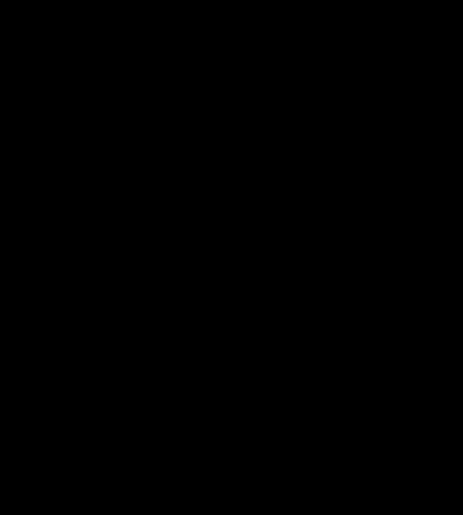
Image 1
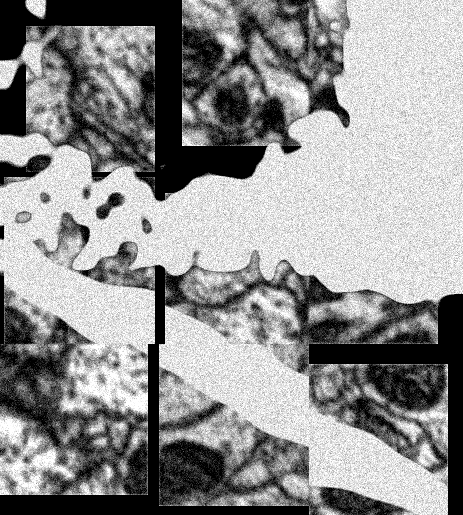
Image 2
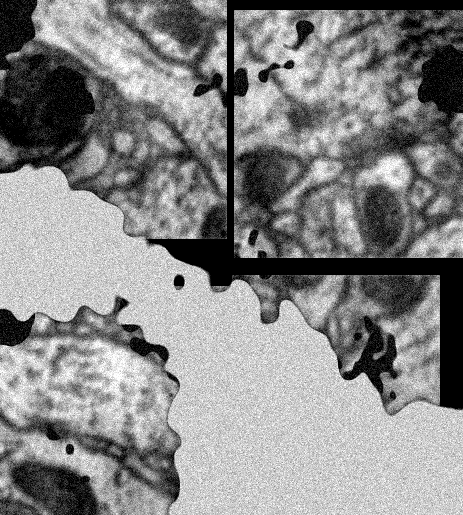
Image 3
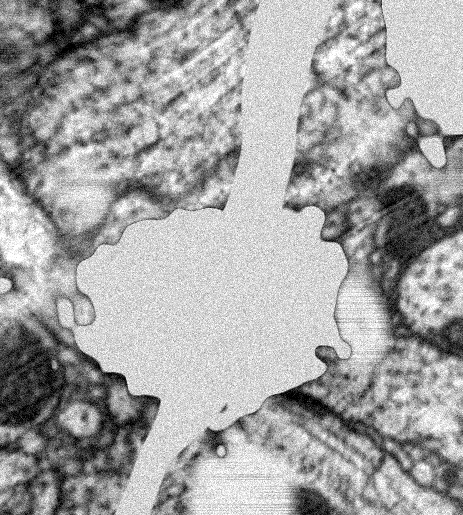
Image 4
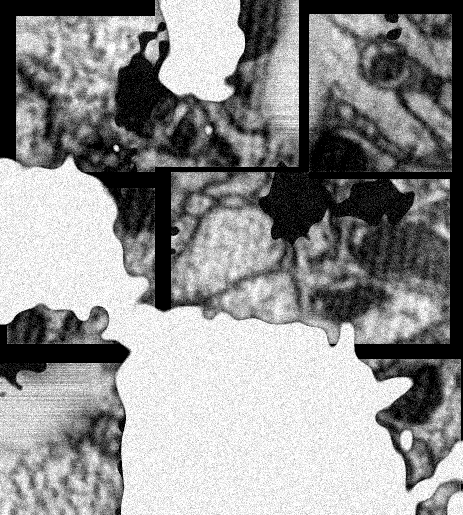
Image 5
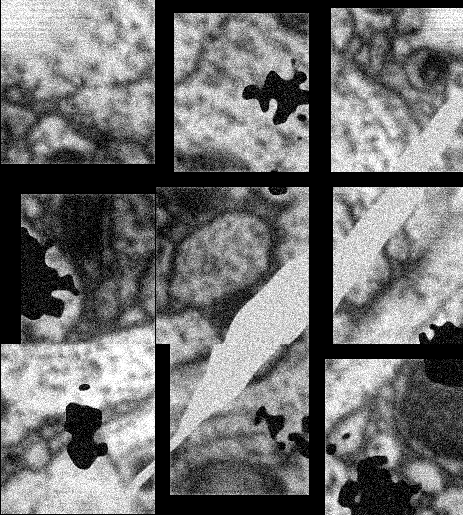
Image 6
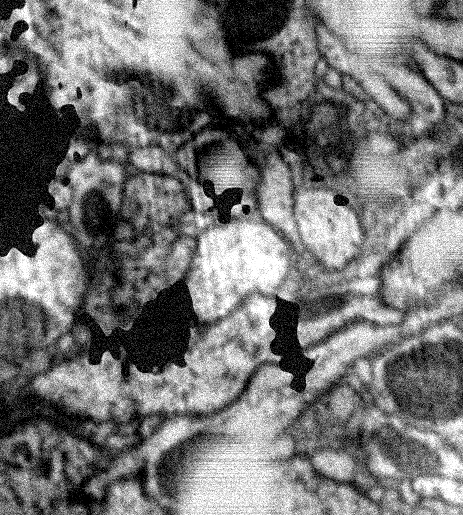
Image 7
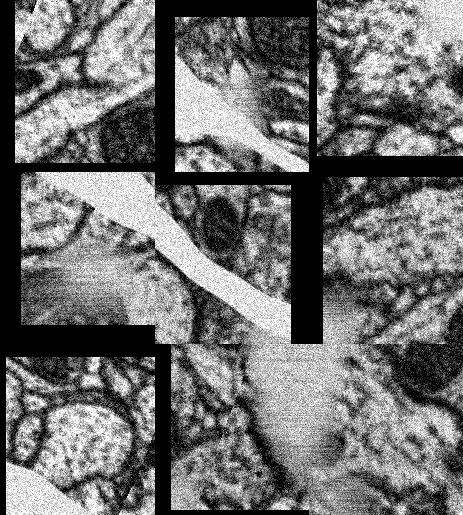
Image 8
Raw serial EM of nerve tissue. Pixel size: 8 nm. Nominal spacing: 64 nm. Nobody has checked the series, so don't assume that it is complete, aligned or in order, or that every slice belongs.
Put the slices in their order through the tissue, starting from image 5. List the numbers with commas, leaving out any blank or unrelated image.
5, 2, 7, 8, 3, 6, 4

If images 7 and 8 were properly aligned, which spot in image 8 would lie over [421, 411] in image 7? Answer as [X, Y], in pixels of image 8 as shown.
[282, 56]

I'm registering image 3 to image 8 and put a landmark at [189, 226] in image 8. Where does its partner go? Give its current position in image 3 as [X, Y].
[414, 218]

